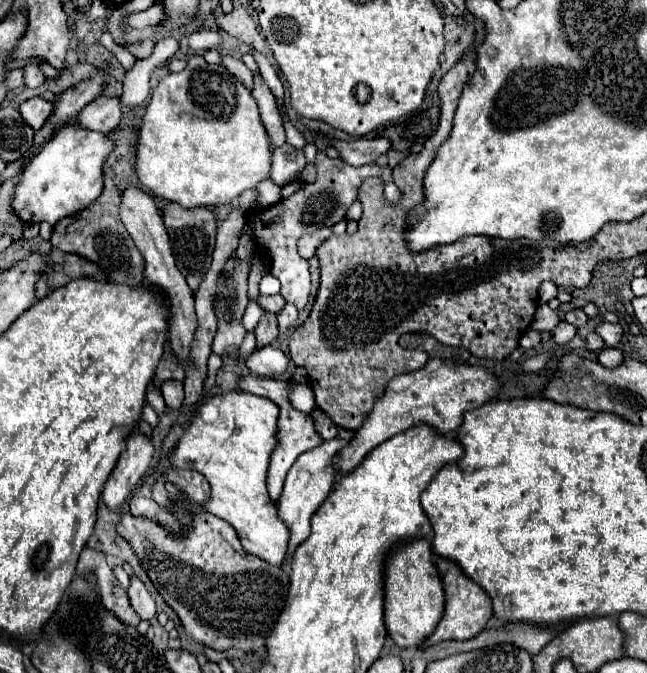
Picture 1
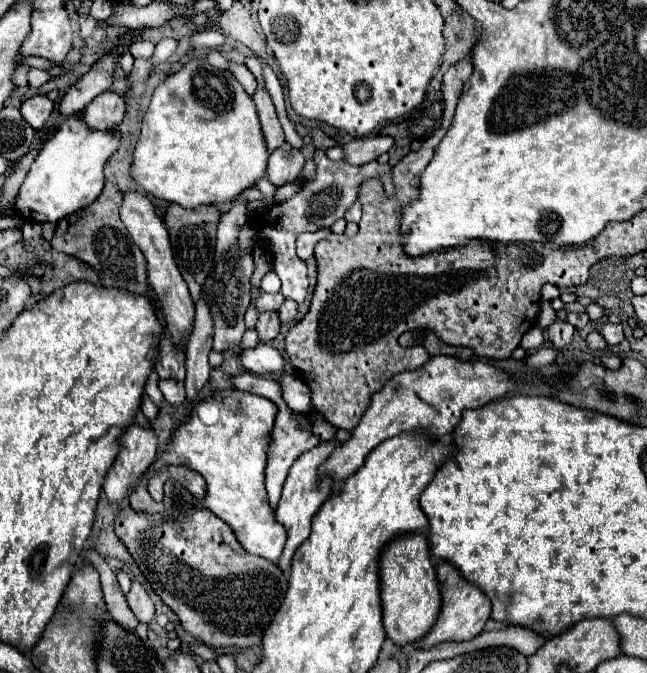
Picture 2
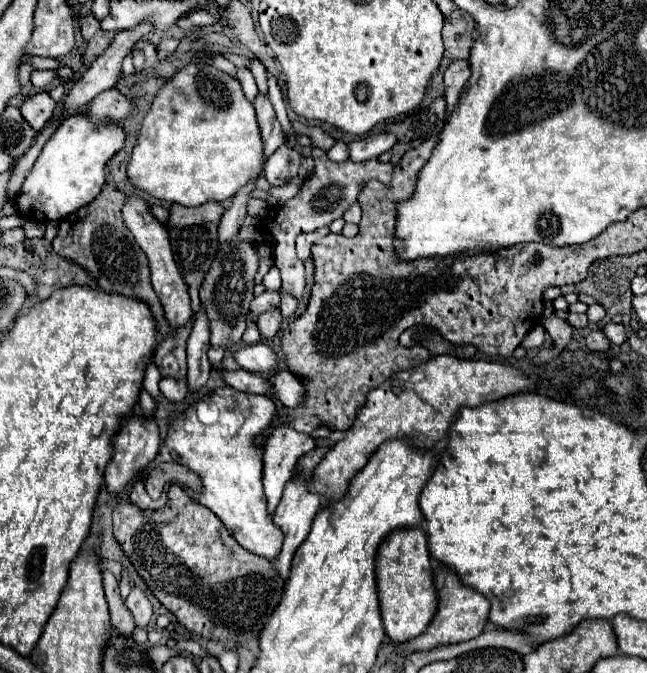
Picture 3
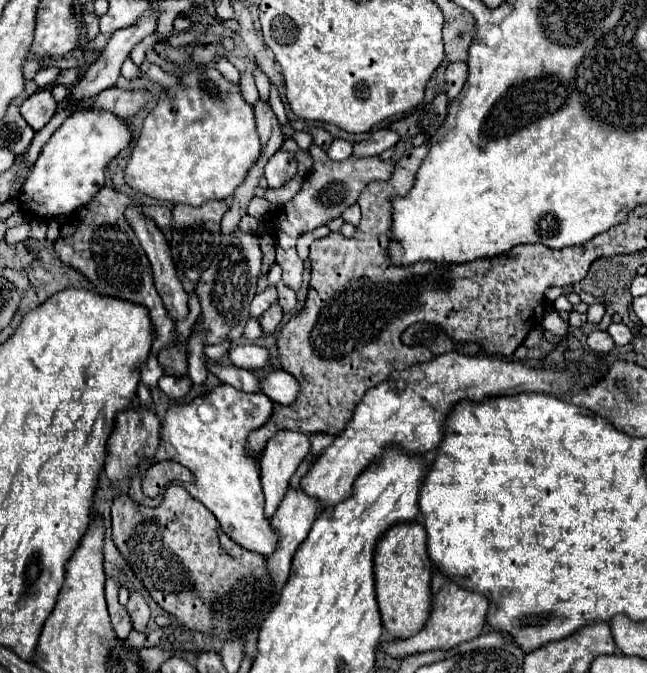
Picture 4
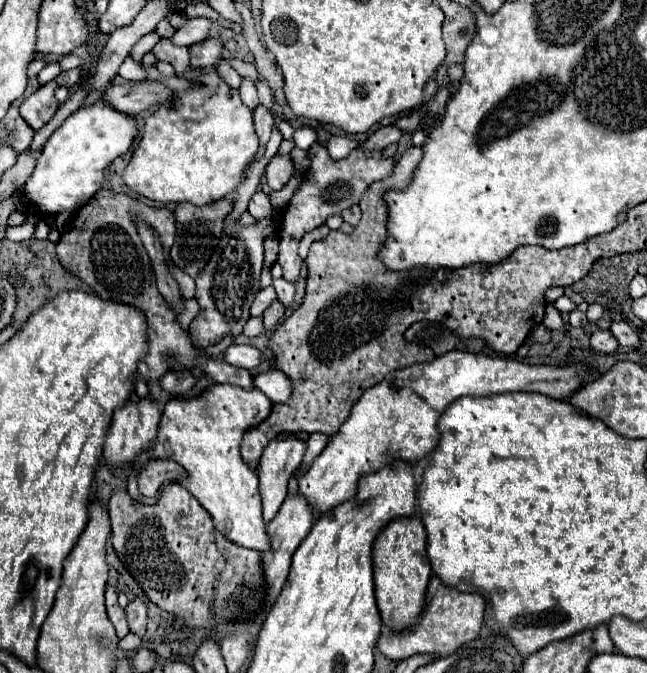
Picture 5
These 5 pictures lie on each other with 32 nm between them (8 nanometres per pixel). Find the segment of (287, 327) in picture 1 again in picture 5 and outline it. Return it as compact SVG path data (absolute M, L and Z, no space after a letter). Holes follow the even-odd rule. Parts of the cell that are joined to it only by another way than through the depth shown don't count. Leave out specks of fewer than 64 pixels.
M284 278L280 280L274 280L272 286L276 288L276 294L278 294L278 300L284 304L284 308L292 308L294 306L294 288L290 284L286 284Z

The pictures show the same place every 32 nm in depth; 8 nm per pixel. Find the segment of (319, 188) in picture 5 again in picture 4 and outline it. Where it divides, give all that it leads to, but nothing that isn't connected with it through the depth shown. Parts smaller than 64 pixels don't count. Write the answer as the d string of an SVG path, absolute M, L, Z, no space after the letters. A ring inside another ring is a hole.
M310 146L310 156L314 160L314 168L310 172L310 176L304 180L300 192L286 202L286 206L282 206L280 210L276 210L268 222L272 228L272 234L276 238L276 264L282 268L282 282L292 288L294 292L302 290L302 274L304 274L304 266L302 260L296 254L296 240L300 234L304 232L312 232L314 228L326 226L330 220L340 218L342 212L356 204L360 192L364 190L364 186L372 180L390 180L392 170L394 170L394 162L382 162L378 156L372 156L368 160L356 160L356 158L348 158L344 162L332 162L328 158L328 154L318 148L318 146Z

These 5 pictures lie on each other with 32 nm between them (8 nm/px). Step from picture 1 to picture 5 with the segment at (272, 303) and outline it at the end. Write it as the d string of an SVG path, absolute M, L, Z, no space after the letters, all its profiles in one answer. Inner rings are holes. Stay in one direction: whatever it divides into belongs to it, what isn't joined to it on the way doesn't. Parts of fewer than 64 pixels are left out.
M268 286L268 288L262 288L258 294L256 294L256 298L254 298L254 302L252 302L252 308L250 308L250 316L260 316L272 302L276 300L276 290L274 290L274 286Z

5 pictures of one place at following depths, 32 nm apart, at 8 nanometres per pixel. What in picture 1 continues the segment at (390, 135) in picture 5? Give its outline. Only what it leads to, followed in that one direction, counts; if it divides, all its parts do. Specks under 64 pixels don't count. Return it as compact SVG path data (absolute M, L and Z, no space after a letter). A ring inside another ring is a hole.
M326 138L328 146L336 148L340 152L340 158L348 162L350 166L364 166L372 164L378 160L378 156L386 154L390 150L388 138L354 138L350 142L346 140L336 140L336 138Z

